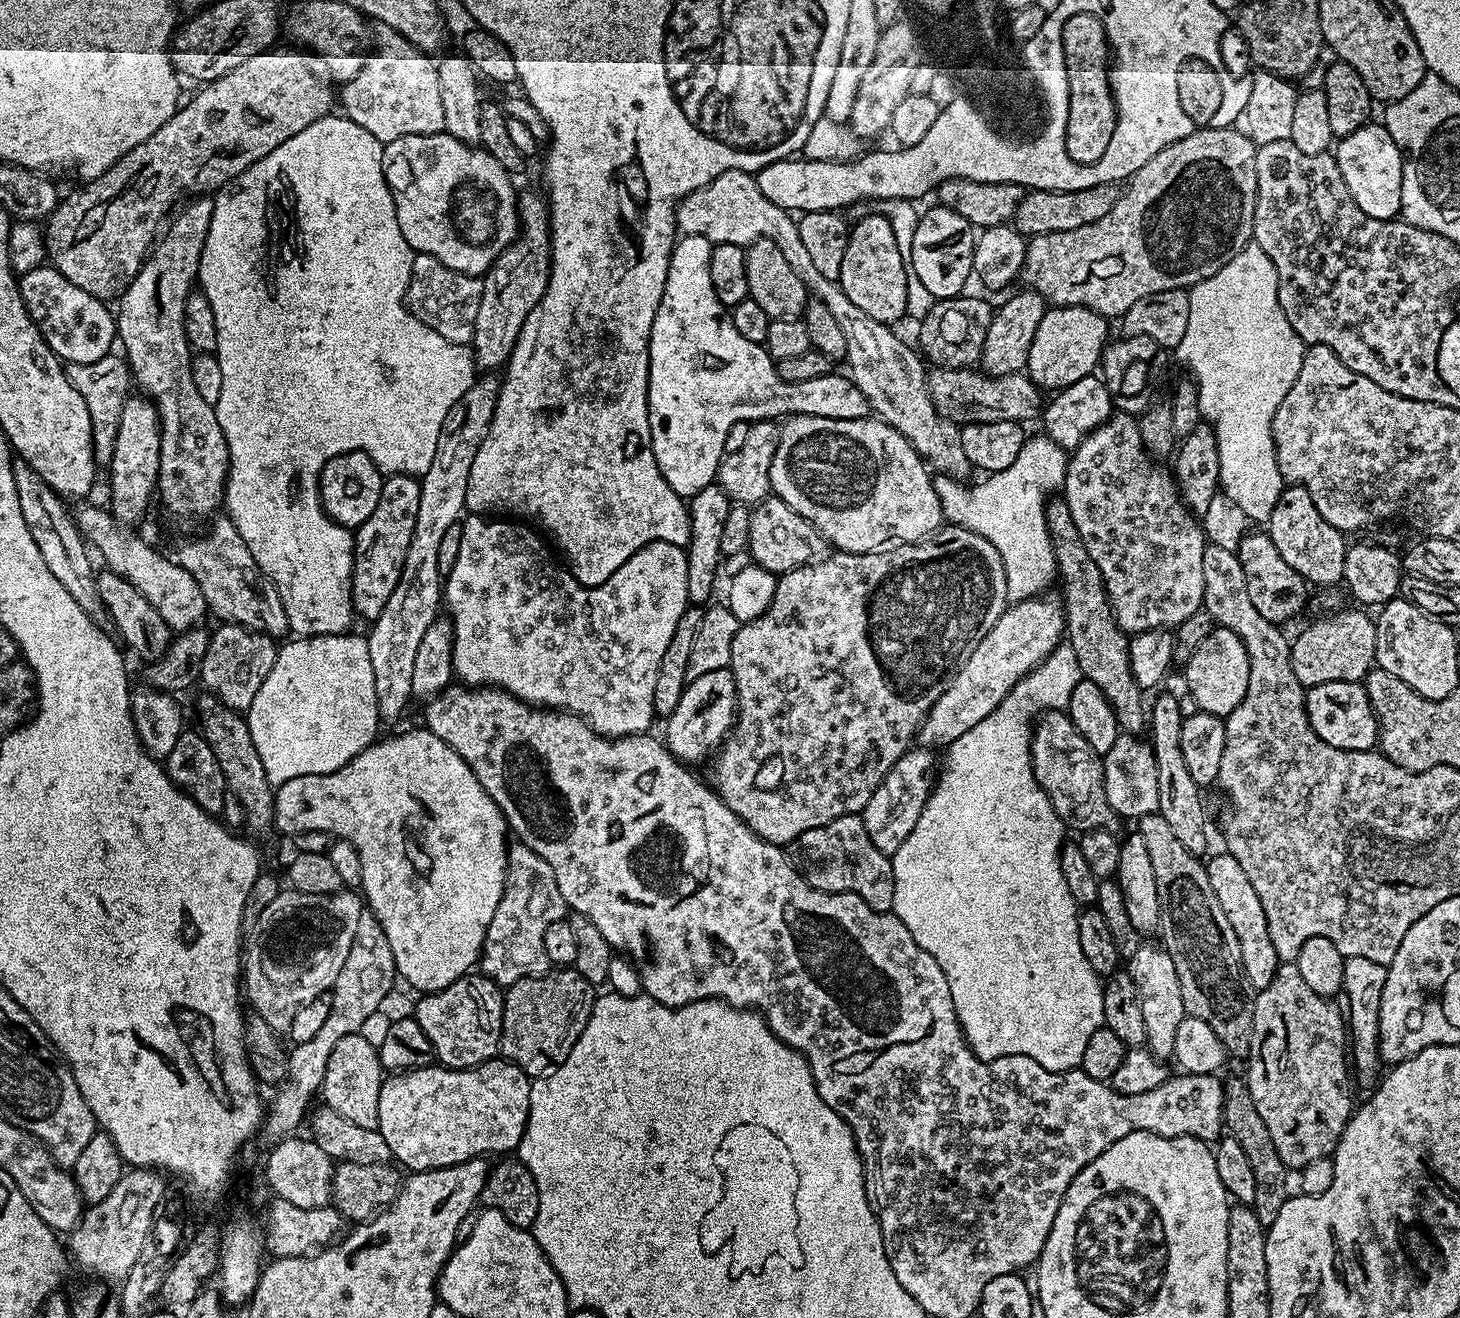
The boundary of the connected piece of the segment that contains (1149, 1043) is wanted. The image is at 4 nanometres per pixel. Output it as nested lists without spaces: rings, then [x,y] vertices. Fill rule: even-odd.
[[[1142,942],[1138,950],[1134,950],[1134,958],[1126,962],[1126,970],[1130,978],[1134,978],[1134,986],[1138,989],[1138,998],[1142,1002],[1142,1019],[1146,1026],[1144,1044],[1158,1059],[1167,1061],[1174,1050],[1178,1025],[1184,1021],[1186,1015],[1182,1002],[1182,986],[1178,983],[1174,962],[1159,943]]]

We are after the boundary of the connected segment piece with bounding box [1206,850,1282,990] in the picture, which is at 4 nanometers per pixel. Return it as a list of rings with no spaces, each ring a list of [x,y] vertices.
[[[1220,850],[1217,856],[1211,856],[1209,855],[1206,860],[1211,889],[1218,894],[1218,902],[1226,913],[1226,919],[1230,921],[1230,926],[1234,926],[1234,934],[1238,934],[1238,946],[1242,950],[1242,966],[1246,978],[1253,989],[1259,990],[1270,986],[1282,962],[1274,950],[1274,942],[1270,942],[1262,902],[1258,902],[1258,894],[1254,894],[1254,886],[1250,886],[1246,870],[1238,866],[1238,858],[1234,858],[1226,850]]]

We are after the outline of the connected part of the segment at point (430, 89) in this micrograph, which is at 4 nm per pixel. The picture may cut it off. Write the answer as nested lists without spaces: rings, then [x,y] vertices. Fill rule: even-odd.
[[[380,26],[375,29],[374,51],[365,59],[362,70],[358,70],[358,78],[354,78],[339,89],[338,100],[339,103],[340,100],[344,103],[343,115],[349,120],[358,122],[362,130],[370,130],[370,134],[374,134],[374,138],[378,138],[381,142],[406,138],[410,134],[425,136],[444,131],[442,97],[438,90],[438,74],[433,57],[415,48],[393,28]]]

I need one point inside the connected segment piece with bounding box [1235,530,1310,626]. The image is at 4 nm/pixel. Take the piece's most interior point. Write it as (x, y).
(1278, 592)

